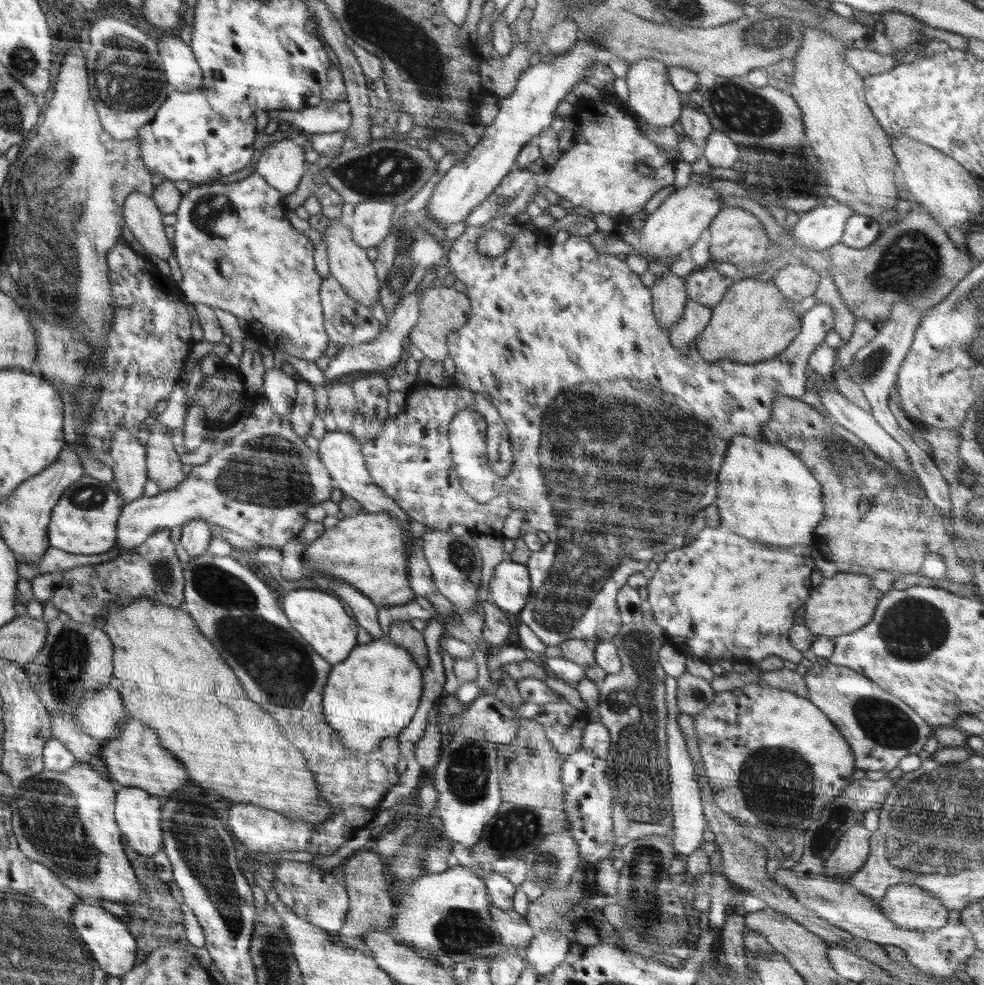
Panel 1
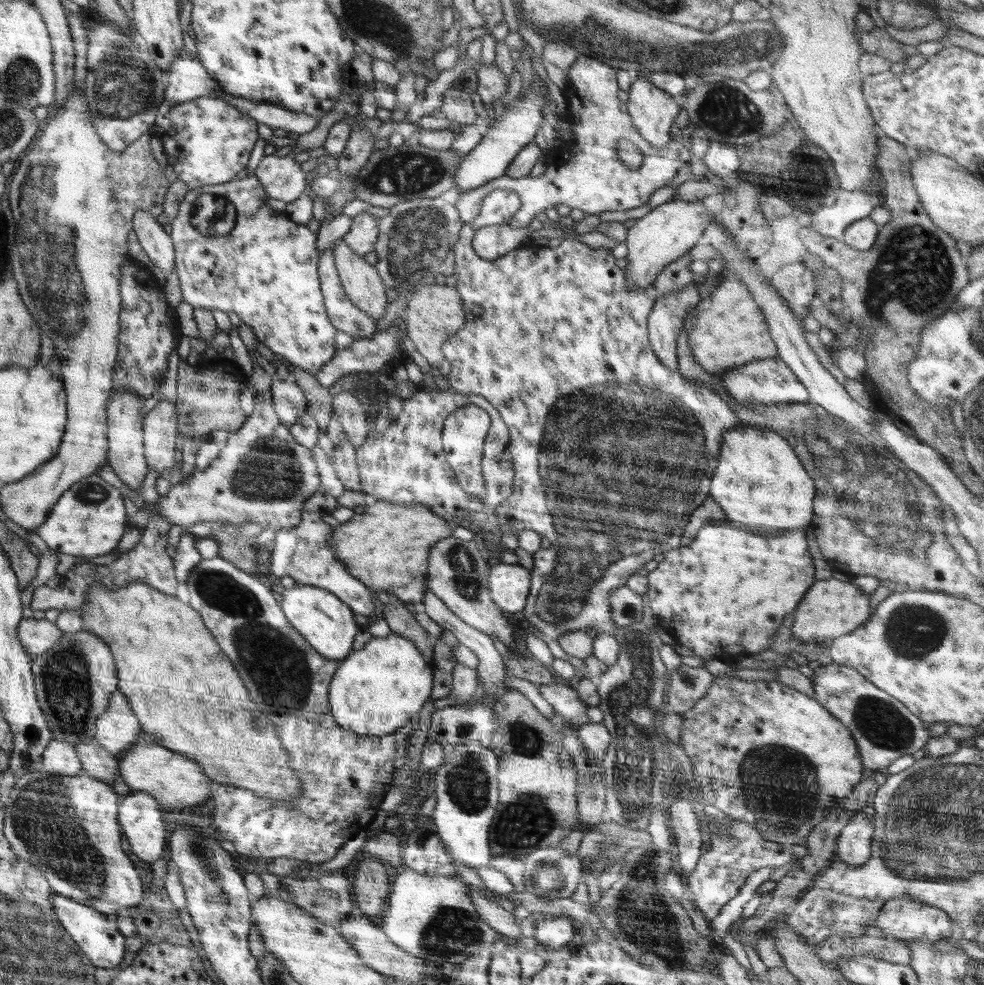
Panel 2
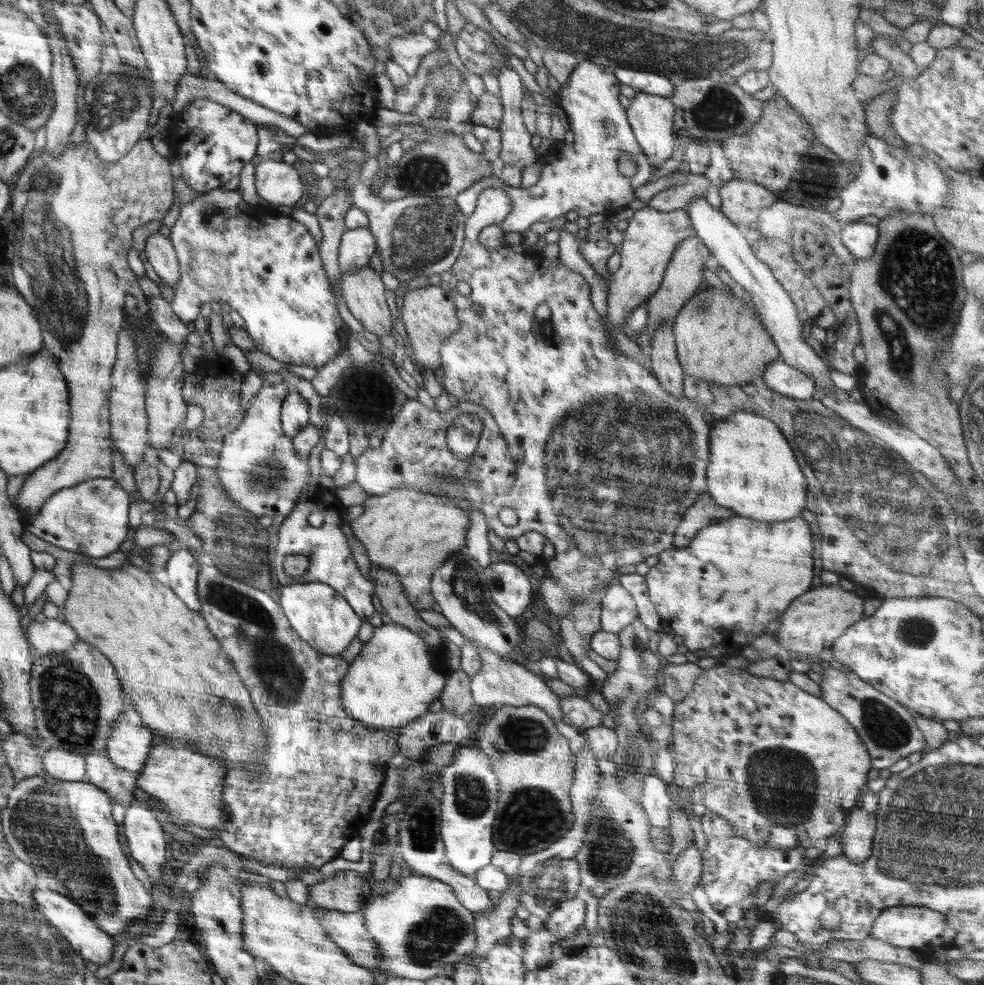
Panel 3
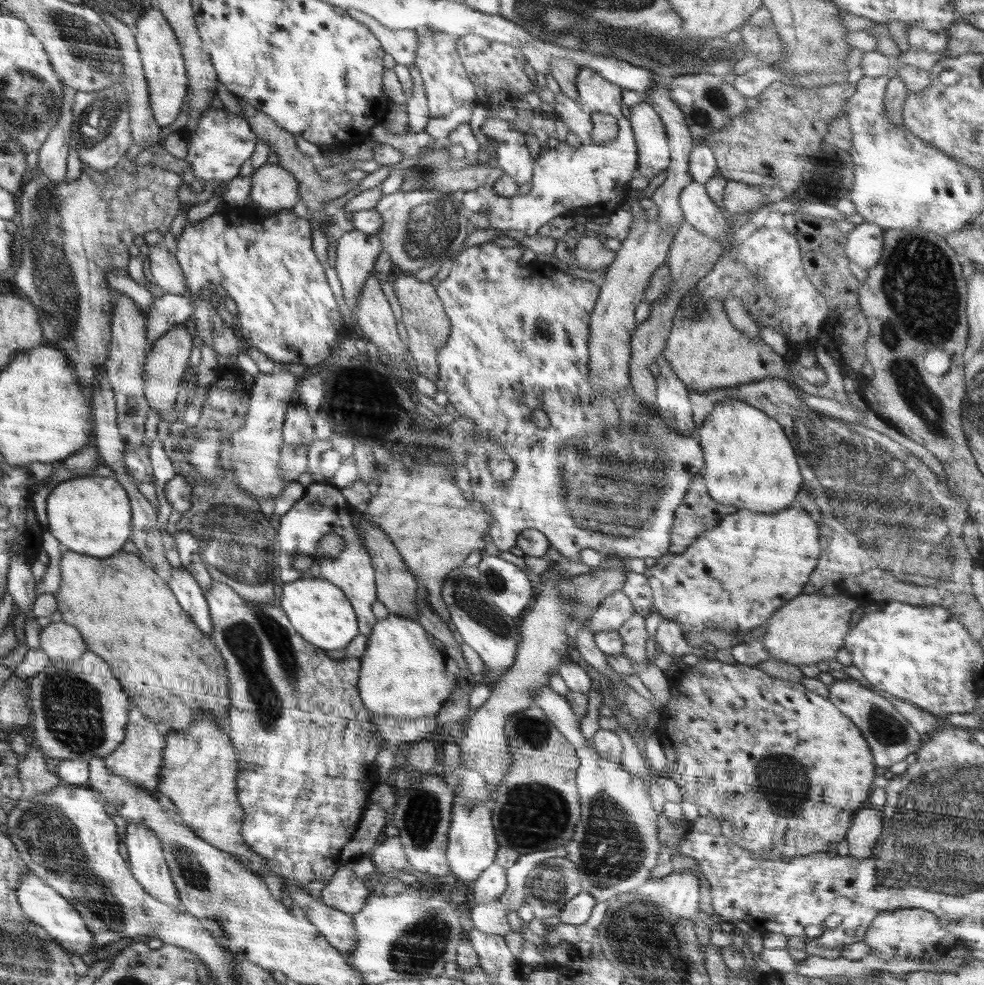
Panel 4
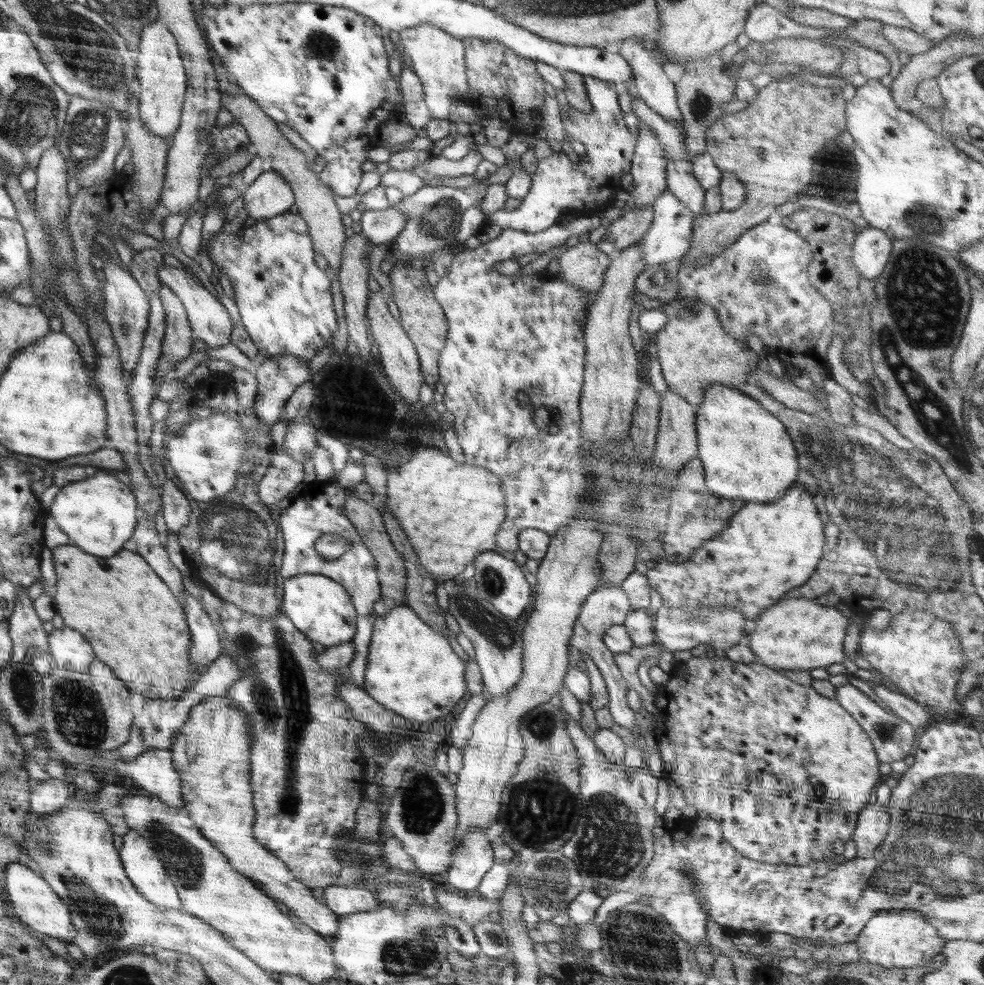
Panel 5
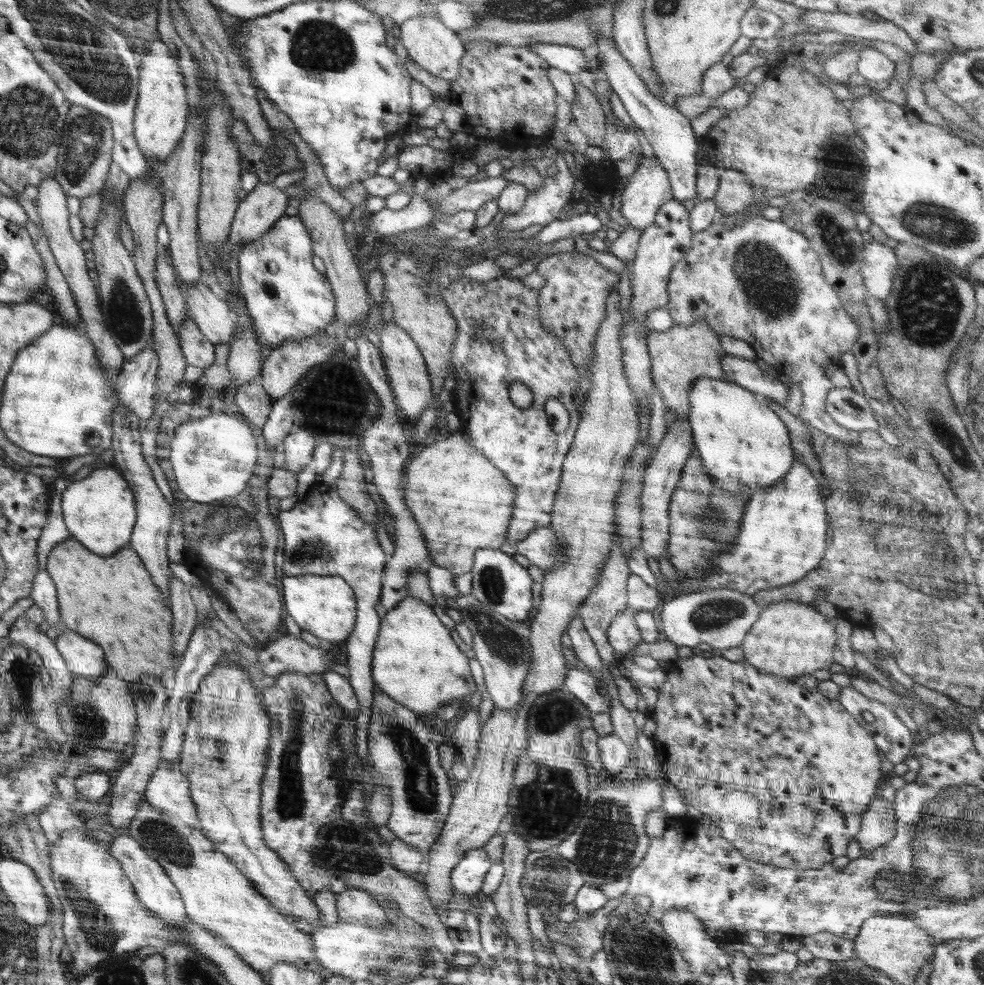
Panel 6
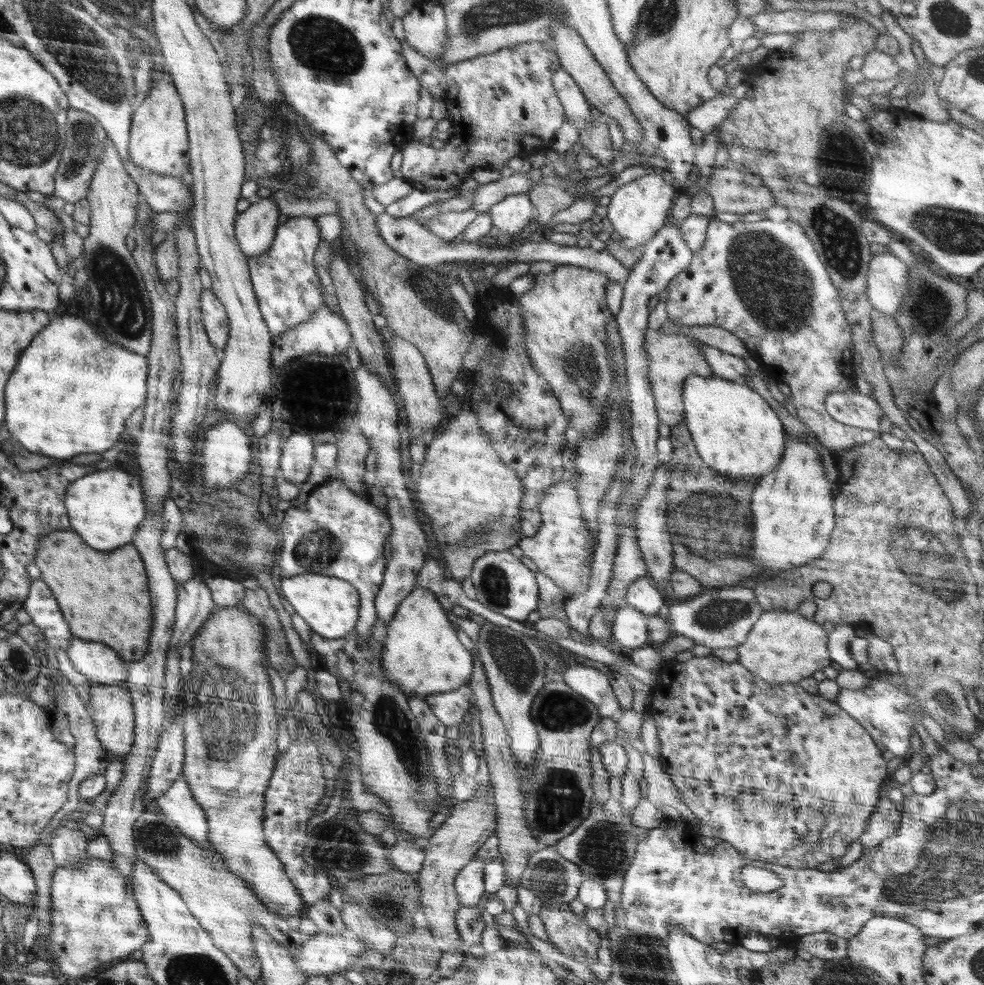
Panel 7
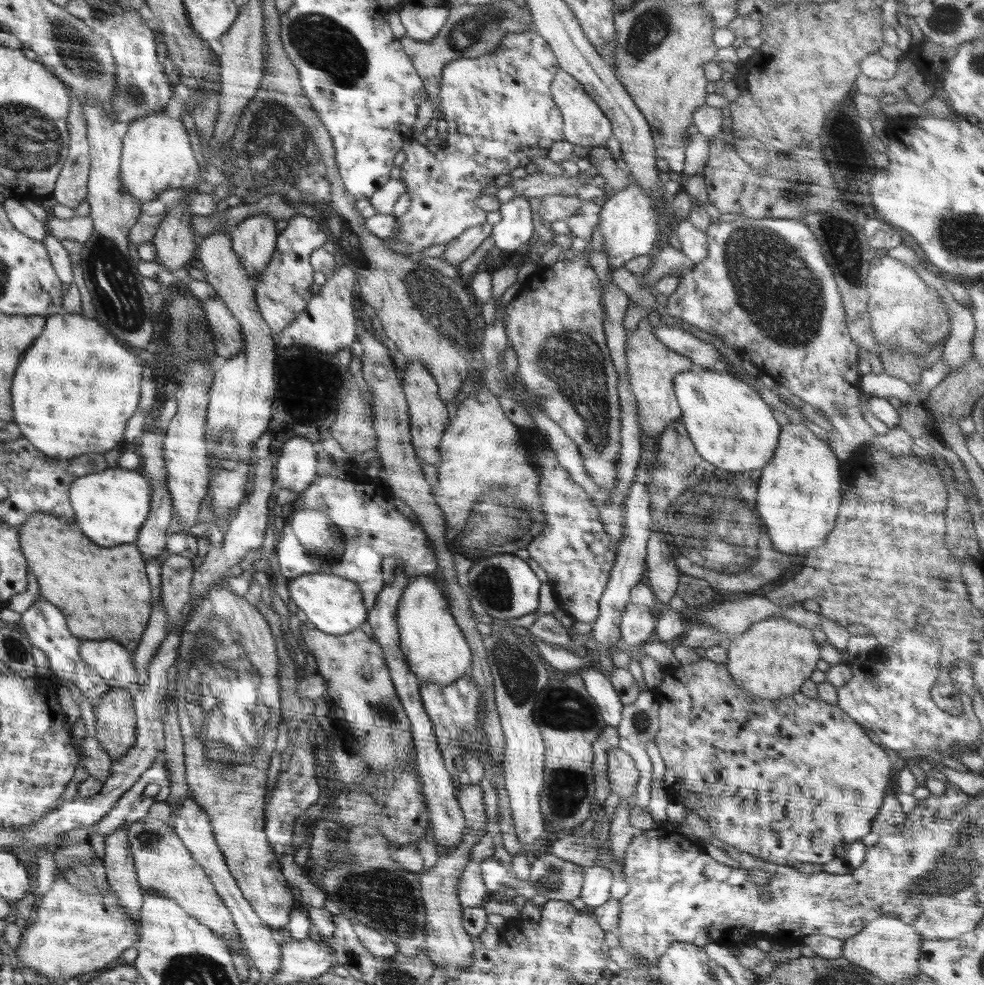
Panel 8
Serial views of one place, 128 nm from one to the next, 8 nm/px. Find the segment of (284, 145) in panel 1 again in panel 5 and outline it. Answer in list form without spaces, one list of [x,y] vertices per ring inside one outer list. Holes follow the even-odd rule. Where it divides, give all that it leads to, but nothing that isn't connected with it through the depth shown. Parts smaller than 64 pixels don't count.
[[[264,170],[248,185],[243,199],[248,217],[257,222],[289,212],[290,206],[295,203],[290,184],[274,170]]]

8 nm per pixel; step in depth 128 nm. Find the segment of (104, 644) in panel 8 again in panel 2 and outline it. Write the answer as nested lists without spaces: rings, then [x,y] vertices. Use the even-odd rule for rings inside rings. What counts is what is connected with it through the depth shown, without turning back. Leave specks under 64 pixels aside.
[[[33,618],[23,620],[19,632],[19,640],[30,660],[36,660],[40,655],[58,644],[63,638],[63,632],[54,621],[35,620]]]

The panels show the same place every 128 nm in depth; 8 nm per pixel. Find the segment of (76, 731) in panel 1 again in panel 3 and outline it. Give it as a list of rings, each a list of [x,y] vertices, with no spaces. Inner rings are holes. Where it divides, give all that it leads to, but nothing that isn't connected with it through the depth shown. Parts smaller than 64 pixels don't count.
[[[104,751],[86,754],[84,781],[98,788],[106,788],[104,792],[109,794],[110,800],[125,809],[135,800],[137,777],[133,772],[118,768]]]

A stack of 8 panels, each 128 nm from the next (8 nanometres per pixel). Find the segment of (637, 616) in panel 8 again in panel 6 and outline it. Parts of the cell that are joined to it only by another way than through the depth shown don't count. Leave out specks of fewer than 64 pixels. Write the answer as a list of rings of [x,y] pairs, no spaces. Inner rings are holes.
[[[626,608],[618,614],[608,630],[607,638],[612,648],[620,653],[628,653],[641,644],[641,631],[635,622],[635,612]]]

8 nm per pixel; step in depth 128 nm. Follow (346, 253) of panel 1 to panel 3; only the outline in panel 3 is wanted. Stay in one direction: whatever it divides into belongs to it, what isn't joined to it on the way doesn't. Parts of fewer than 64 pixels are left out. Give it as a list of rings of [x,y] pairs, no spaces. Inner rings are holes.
[[[368,265],[356,272],[341,274],[341,296],[348,310],[362,322],[368,334],[379,338],[390,335],[392,314],[384,296],[381,274]]]

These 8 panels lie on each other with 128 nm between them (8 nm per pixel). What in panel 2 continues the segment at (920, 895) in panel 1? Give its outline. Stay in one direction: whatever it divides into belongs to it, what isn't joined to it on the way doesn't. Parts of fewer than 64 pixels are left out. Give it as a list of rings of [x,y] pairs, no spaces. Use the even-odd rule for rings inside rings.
[[[890,898],[884,902],[874,922],[879,931],[896,941],[946,938],[953,933],[951,918],[939,908],[912,898]]]

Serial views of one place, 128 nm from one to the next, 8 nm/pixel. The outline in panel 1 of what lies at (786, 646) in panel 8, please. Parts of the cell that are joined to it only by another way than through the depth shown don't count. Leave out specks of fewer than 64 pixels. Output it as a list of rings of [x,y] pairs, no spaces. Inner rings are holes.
[[[836,574],[834,578],[824,578],[823,582],[811,590],[807,599],[804,625],[812,635],[838,637],[851,634],[870,623],[882,592],[872,587],[871,578],[862,574]]]

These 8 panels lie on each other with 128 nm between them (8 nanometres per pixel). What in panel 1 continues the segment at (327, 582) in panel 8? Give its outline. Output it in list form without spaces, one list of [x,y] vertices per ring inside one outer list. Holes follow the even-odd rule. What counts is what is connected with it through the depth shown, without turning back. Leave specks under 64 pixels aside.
[[[312,588],[294,590],[284,598],[281,608],[305,643],[311,644],[324,660],[333,665],[342,662],[358,646],[355,620],[346,613],[342,601],[326,592]]]

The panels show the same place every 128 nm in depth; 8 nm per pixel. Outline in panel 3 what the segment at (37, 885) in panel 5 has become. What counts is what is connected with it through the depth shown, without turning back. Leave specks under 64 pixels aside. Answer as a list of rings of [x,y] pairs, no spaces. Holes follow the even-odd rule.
[[[40,886],[30,893],[30,898],[34,900],[38,912],[42,912],[44,918],[69,941],[78,956],[84,960],[90,960],[98,966],[108,963],[113,958],[114,944],[119,938],[112,937],[108,932],[104,932],[102,928],[98,928],[97,921],[75,901],[70,900],[70,897],[56,892],[54,889]]]

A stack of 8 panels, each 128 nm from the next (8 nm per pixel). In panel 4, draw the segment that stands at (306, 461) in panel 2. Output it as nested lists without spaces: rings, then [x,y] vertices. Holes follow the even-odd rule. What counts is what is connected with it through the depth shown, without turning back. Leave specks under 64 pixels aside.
[[[276,365],[272,373],[260,373],[255,378],[248,402],[248,412],[245,416],[244,426],[231,435],[230,458],[232,459],[232,474],[234,483],[238,483],[242,489],[252,493],[254,498],[261,502],[266,497],[274,497],[274,500],[282,494],[288,486],[280,478],[280,452],[284,445],[283,422],[289,406],[296,396],[296,380],[298,376],[283,366]]]

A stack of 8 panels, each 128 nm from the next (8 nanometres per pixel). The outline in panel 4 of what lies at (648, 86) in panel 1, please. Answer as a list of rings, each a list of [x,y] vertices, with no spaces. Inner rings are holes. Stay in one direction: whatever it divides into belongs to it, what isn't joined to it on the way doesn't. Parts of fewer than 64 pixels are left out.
[[[642,100],[631,109],[630,120],[637,147],[637,166],[634,177],[653,179],[667,170],[670,150],[667,134],[659,115]]]

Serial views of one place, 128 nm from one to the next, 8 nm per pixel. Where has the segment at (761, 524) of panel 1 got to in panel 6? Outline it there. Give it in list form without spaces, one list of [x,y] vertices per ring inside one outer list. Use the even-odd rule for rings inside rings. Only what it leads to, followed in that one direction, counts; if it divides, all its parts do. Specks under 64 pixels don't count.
[[[700,377],[694,381],[689,398],[690,412],[687,420],[692,430],[694,447],[716,486],[726,491],[746,491],[752,494],[788,475],[794,454],[787,426],[768,405],[756,399],[755,393],[726,379]]]

